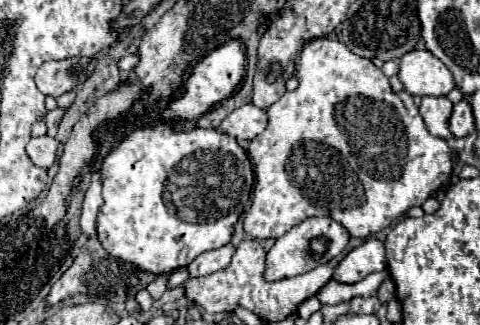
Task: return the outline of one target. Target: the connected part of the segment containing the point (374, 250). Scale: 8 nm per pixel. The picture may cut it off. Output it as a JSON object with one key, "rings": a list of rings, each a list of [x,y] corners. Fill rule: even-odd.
{"rings":[[[368,238],[362,246],[354,248],[334,270],[334,280],[344,284],[356,284],[368,274],[382,272],[386,268],[384,242],[378,238]]]}

